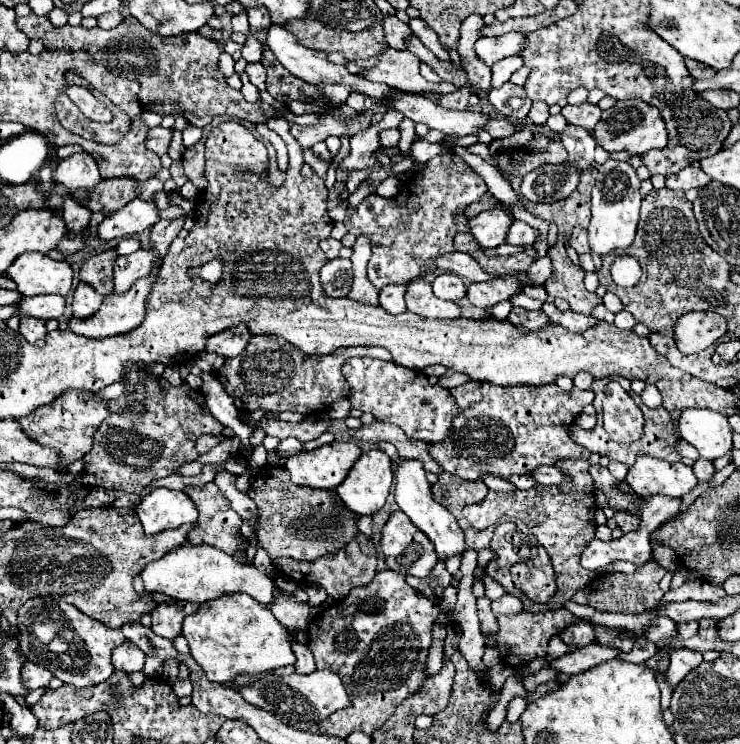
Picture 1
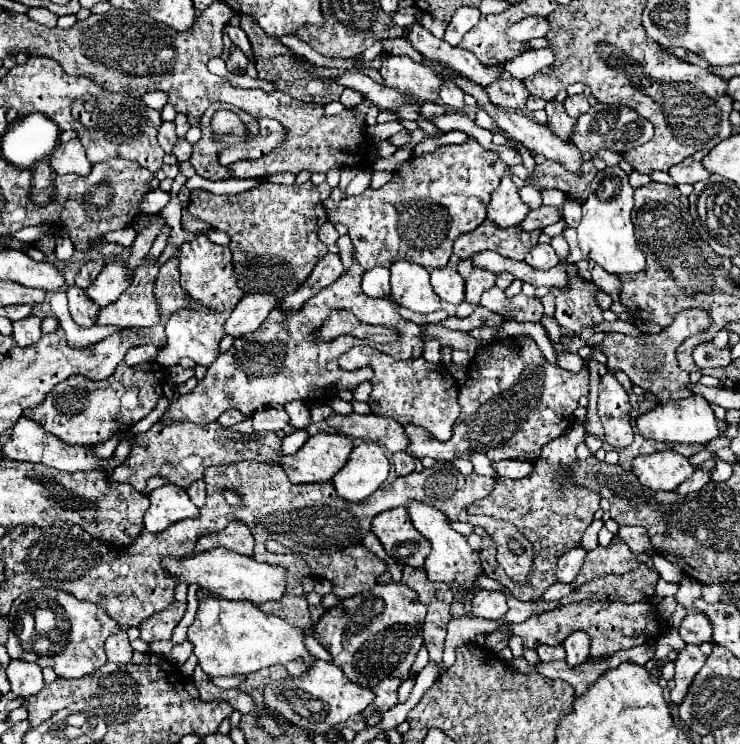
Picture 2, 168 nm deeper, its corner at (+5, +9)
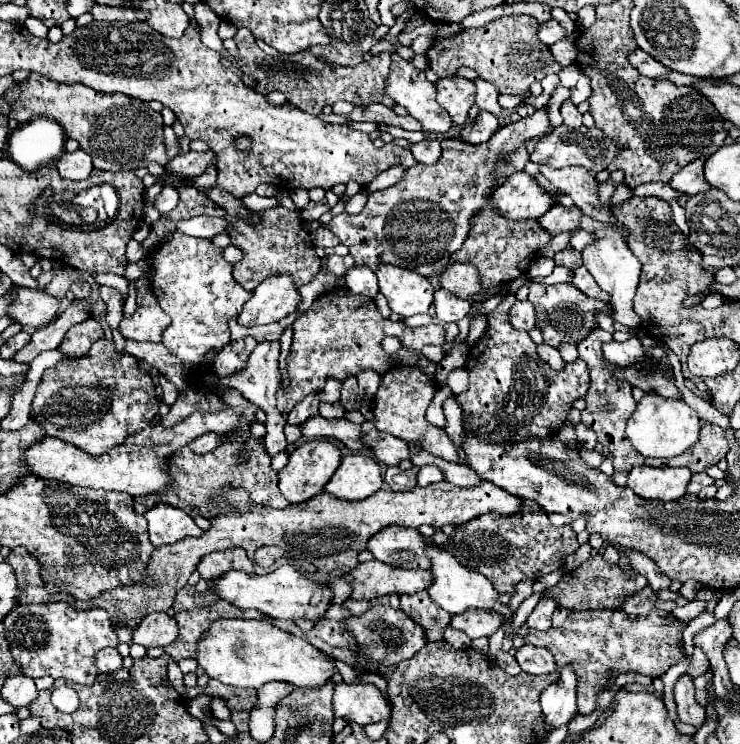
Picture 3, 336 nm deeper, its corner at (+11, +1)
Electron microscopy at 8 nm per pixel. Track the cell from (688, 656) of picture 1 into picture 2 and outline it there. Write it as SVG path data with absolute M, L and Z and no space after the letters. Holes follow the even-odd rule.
M686 646L680 650L678 658L676 658L676 676L674 682L676 686L672 688L672 702L680 704L688 692L688 686L692 684L694 676L700 672L702 664L706 662L706 654L700 652L698 646Z

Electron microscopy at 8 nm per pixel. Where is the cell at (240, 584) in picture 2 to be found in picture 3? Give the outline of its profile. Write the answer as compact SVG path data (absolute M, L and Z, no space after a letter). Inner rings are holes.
M284 564L278 566L274 572L258 576L258 574L246 574L240 570L228 570L224 576L212 580L212 590L226 602L234 604L236 608L254 608L270 618L284 618L284 620L296 620L296 618L310 618L318 620L322 618L332 592L326 586L318 586L304 578L300 572L296 572L292 566Z

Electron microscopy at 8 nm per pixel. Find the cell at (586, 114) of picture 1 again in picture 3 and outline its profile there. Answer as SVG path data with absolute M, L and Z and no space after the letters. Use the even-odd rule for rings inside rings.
M566 100L562 104L560 112L562 112L562 118L564 118L566 126L570 126L570 128L580 128L582 126L582 114L578 112L578 108L570 100Z

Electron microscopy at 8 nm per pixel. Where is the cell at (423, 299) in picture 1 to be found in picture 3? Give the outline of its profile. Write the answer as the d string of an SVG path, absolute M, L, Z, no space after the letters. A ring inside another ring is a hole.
M380 266L378 272L378 286L380 292L386 296L392 312L402 318L424 314L432 306L432 284L416 274L408 272L400 266Z

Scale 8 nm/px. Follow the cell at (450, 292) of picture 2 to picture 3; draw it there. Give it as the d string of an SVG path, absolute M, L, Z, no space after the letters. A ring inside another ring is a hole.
M444 288L434 290L434 308L436 316L442 322L460 322L470 312L470 302L460 300L458 296L452 296L452 292L446 292Z

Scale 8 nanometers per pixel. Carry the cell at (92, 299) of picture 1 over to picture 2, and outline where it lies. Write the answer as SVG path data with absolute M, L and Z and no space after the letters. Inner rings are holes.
M72 285L68 288L68 308L72 320L82 326L94 326L96 318L98 318L98 306L86 298L84 290L78 288L77 285Z

